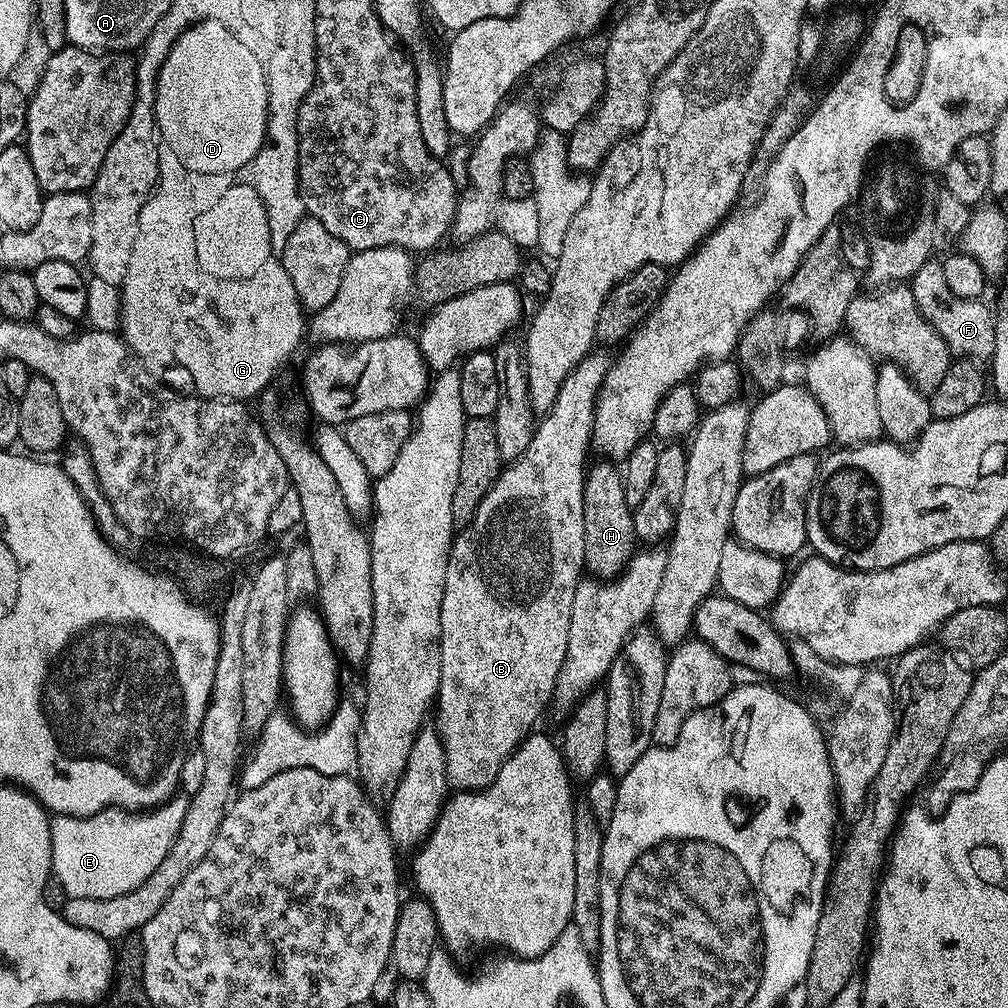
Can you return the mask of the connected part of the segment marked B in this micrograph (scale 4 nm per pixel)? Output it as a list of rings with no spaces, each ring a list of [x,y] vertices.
[[[593,350],[578,362],[578,366],[562,382],[558,390],[558,398],[554,398],[554,406],[539,417],[532,433],[530,446],[516,460],[511,461],[501,471],[499,478],[490,486],[486,498],[478,506],[474,518],[463,529],[464,532],[455,537],[450,550],[450,558],[446,566],[446,590],[442,594],[442,638],[440,639],[440,694],[435,727],[442,738],[442,746],[446,750],[446,778],[453,789],[461,792],[476,792],[479,788],[490,786],[494,778],[498,778],[498,770],[502,770],[513,750],[524,741],[524,737],[533,731],[540,711],[553,699],[556,691],[558,670],[562,670],[562,662],[566,658],[566,638],[570,638],[570,606],[574,606],[574,590],[579,586],[584,567],[584,531],[582,530],[582,498],[584,497],[584,459],[590,453],[592,423],[596,417],[596,397],[604,385],[608,369],[614,363],[613,357],[604,352]]]

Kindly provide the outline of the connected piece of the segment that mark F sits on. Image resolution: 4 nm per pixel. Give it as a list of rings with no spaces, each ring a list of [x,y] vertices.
[[[936,258],[927,260],[914,273],[910,287],[914,294],[914,302],[918,302],[922,318],[926,318],[926,322],[930,322],[930,326],[934,326],[938,334],[942,334],[953,357],[977,362],[991,361],[996,341],[996,316],[984,305],[983,299],[958,298],[958,294],[953,294],[946,282],[942,263]]]

